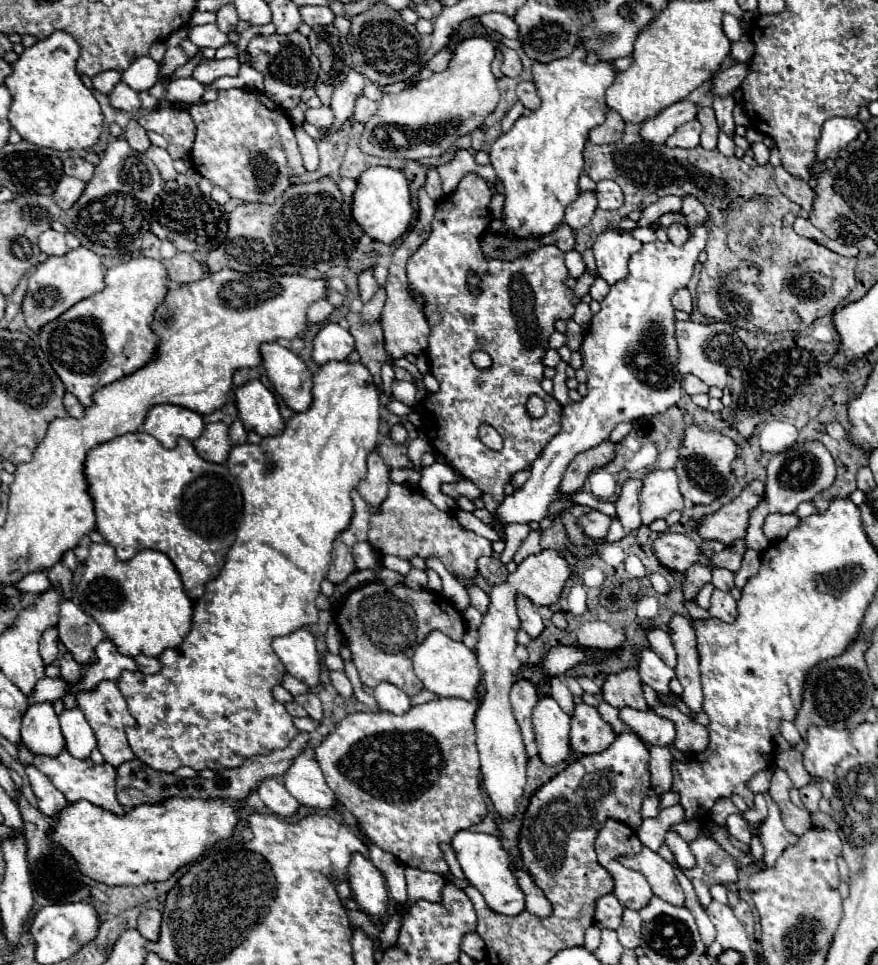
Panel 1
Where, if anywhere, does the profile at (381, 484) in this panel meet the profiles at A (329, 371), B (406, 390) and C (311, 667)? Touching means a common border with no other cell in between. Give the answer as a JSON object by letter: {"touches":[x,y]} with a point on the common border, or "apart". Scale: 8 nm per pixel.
{"A":{"touches":[366,469]},"B":"apart","C":"apart"}

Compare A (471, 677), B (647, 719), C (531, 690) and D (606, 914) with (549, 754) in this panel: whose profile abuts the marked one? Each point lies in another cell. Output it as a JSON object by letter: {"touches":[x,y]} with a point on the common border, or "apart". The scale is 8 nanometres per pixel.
{"A":"apart","B":"apart","C":{"touches":[532,726]},"D":"apart"}

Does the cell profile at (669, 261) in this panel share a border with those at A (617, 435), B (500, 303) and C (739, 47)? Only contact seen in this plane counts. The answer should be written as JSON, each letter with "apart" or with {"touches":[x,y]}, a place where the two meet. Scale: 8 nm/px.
{"A":{"touches":[618,424]},"B":{"touches":[551,439]},"C":"apart"}

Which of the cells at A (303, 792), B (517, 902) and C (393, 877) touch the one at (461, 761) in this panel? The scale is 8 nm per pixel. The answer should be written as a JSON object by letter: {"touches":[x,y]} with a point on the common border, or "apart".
{"A":{"touches":[323,777]},"B":{"touches":[457,832]},"C":{"touches":[388,853]}}

